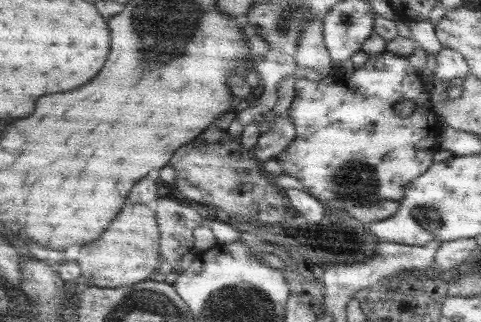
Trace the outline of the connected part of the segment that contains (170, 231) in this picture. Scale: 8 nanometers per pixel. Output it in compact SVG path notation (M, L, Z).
M159 200L155 210L161 224L161 256L169 266L173 266L175 280L179 280L185 272L179 268L179 260L193 250L195 230L207 220L201 216L205 212L183 206L177 200Z

